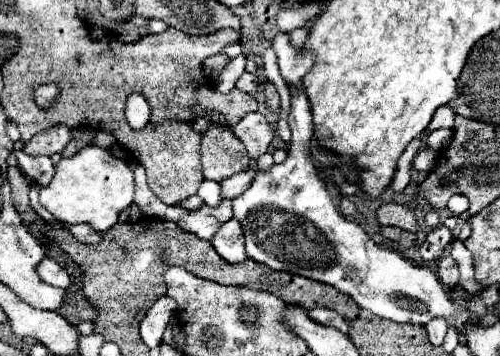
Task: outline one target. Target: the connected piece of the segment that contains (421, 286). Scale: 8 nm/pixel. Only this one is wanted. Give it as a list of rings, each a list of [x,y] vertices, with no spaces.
[[[277,33],[273,39],[281,77],[291,91],[291,145],[289,155],[281,165],[257,169],[251,185],[233,201],[233,215],[239,219],[245,233],[247,257],[265,263],[277,271],[289,271],[313,281],[327,283],[349,295],[359,307],[377,317],[397,323],[425,325],[433,317],[453,317],[449,291],[443,289],[437,275],[413,265],[399,253],[377,245],[369,233],[355,221],[345,219],[311,161],[309,143],[313,139],[313,113],[307,95],[301,91],[303,75],[315,65],[315,53],[293,45],[287,33]]]

